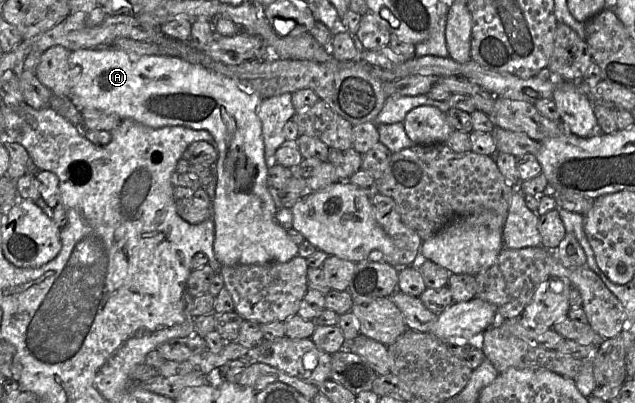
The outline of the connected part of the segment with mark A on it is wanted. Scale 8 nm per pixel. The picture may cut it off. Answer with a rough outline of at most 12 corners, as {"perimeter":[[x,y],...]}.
{"perimeter":[[80,48],[79,108],[211,133],[221,266],[299,247],[268,192],[263,98],[170,55]]}

